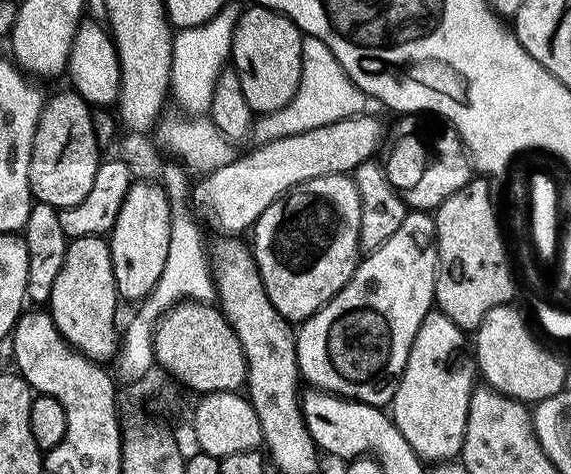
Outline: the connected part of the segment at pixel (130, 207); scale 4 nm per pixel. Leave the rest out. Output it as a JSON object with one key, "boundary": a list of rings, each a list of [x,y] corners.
{"boundary":[[[134,181],[123,209],[119,209],[119,221],[115,221],[113,230],[107,236],[111,249],[111,265],[115,269],[115,285],[122,300],[146,299],[155,289],[167,261],[167,245],[171,245],[171,221],[173,211],[169,208],[169,198],[160,182],[141,183]]]}

